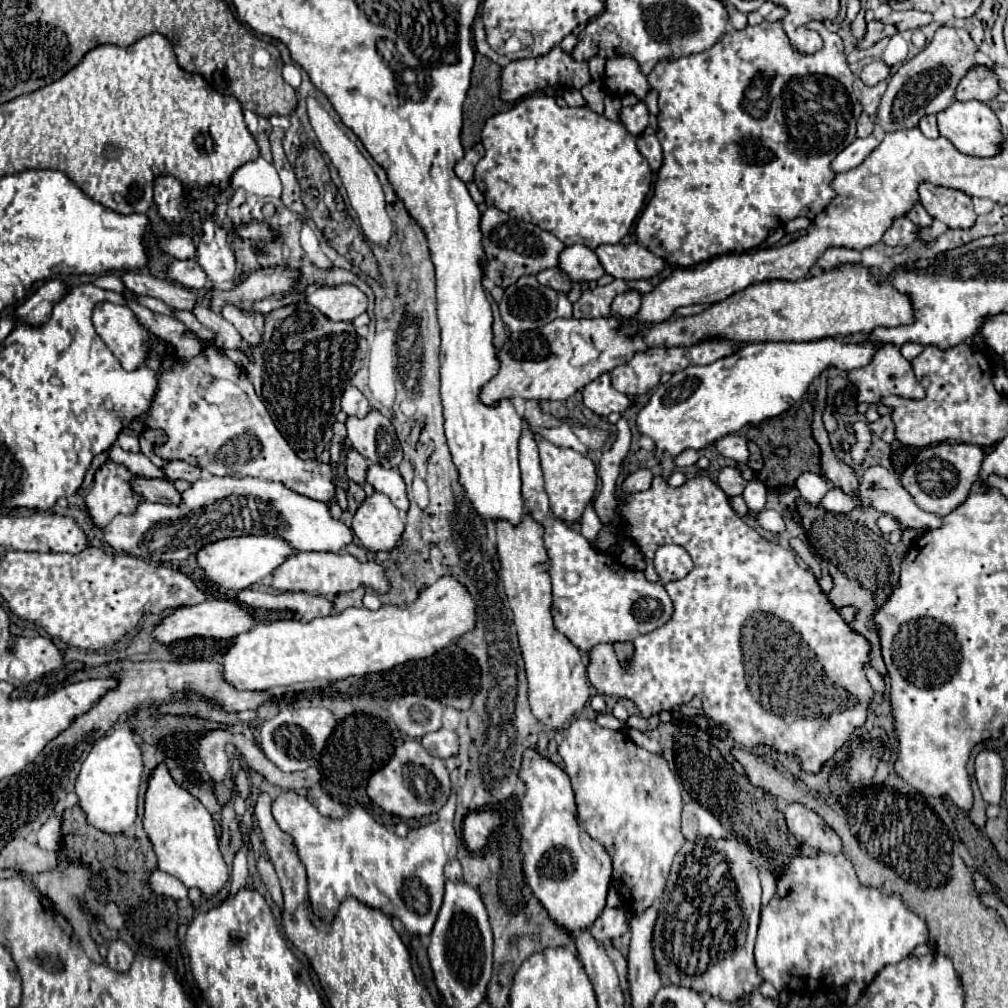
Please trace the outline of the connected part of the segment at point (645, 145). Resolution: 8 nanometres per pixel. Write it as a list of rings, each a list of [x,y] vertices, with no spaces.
[[[652,133],[652,135],[640,135],[638,137],[638,149],[640,153],[646,157],[646,161],[650,163],[650,169],[654,173],[658,173],[658,169],[662,167],[662,147],[660,147],[660,141],[658,137]]]

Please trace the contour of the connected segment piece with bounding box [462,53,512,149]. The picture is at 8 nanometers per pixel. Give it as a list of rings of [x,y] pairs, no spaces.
[[[476,53],[476,63],[472,71],[472,85],[464,103],[464,127],[462,145],[470,149],[480,141],[480,131],[490,115],[506,111],[512,103],[500,99],[502,67],[488,57]]]

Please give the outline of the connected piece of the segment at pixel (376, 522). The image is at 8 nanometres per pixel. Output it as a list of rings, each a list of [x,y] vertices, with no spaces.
[[[374,491],[372,495],[366,495],[354,513],[352,531],[366,549],[390,551],[404,531],[404,521],[392,501]]]

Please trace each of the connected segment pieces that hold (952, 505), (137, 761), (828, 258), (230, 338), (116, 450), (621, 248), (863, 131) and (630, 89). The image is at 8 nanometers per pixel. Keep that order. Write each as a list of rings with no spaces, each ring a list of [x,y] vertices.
[[[942,443],[936,447],[926,447],[924,451],[918,453],[914,463],[904,471],[902,487],[914,497],[914,501],[920,509],[944,517],[966,501],[970,487],[980,477],[980,467],[982,467],[984,458],[985,452],[978,445],[966,445],[966,443],[946,445],[946,443]]]
[[[120,727],[94,743],[76,779],[76,795],[80,799],[80,807],[94,827],[106,833],[120,833],[134,823],[142,769],[142,749],[134,735],[134,729]]]
[[[830,247],[816,265],[820,265],[822,269],[834,269],[840,263],[860,263],[860,253],[854,249],[846,249],[846,247]]]
[[[194,307],[194,315],[196,315],[196,319],[202,325],[210,327],[216,333],[216,347],[222,347],[222,349],[242,349],[252,359],[248,343],[242,341],[242,337],[238,335],[238,331],[234,329],[232,323],[222,319],[222,313],[214,315],[214,311],[206,311],[206,307]]]
[[[118,443],[112,445],[112,449],[108,453],[108,459],[114,461],[114,463],[118,463],[118,465],[124,465],[134,475],[162,477],[164,479],[164,473],[160,471],[160,467],[156,467],[154,463],[150,463],[150,459],[144,453],[126,453],[126,451],[120,449]]]
[[[638,243],[630,245],[600,245],[594,251],[604,267],[604,271],[616,279],[636,281],[636,279],[650,279],[658,271],[664,269],[666,261],[650,253],[646,247]]]
[[[862,113],[858,119],[858,137],[868,137],[872,131],[874,131],[874,121],[866,113]]]
[[[614,55],[606,61],[606,71],[604,71],[604,83],[606,89],[612,95],[626,95],[632,93],[640,101],[646,97],[650,91],[646,75],[638,67],[638,61],[632,55]]]

